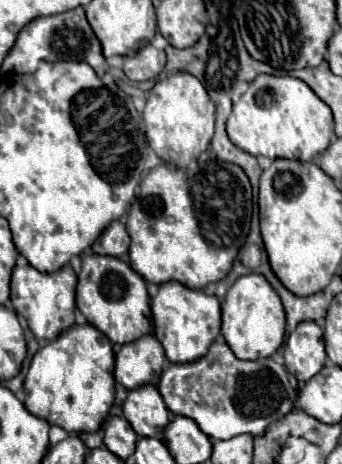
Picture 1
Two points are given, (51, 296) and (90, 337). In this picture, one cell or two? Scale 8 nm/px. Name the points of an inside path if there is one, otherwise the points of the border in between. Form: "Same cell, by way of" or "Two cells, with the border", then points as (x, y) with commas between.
Two cells, with the border (44, 343), (56, 340), (62, 332), (75, 325)

